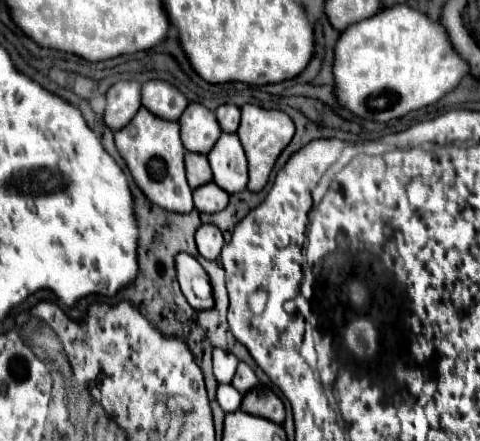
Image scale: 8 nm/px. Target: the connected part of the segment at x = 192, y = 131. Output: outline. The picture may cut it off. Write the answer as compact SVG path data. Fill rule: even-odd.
M189 103L179 123L181 123L183 145L187 151L193 151L193 153L207 155L215 145L215 141L219 139L219 135L223 133L215 113L201 103Z

